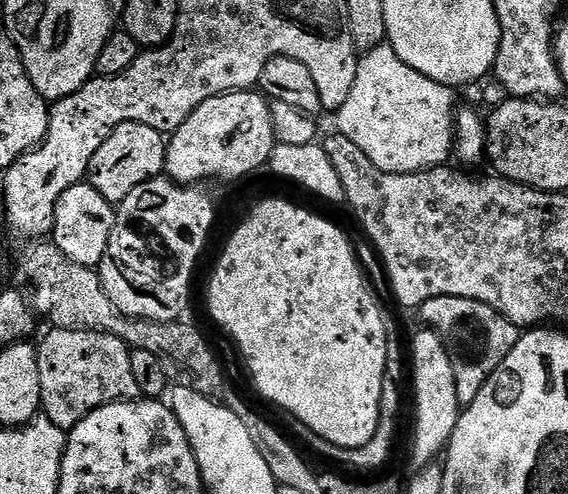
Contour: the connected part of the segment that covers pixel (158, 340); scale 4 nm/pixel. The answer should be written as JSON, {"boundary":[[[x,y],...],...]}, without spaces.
{"boundary":[[[35,242],[19,260],[19,280],[27,284],[29,303],[36,317],[48,320],[48,325],[57,328],[84,328],[87,332],[108,332],[121,338],[132,350],[149,350],[161,358],[165,374],[172,385],[192,388],[197,394],[215,398],[225,387],[223,368],[215,357],[207,340],[191,324],[184,322],[153,322],[152,320],[132,320],[123,316],[109,302],[109,294],[99,281],[96,269],[74,264],[61,254],[53,242]]]}

